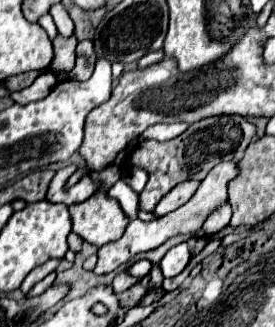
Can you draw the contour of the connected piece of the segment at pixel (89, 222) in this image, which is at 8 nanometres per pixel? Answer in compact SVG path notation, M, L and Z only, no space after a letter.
M112 165L100 173L90 173L92 181L96 181L100 187L96 189L96 193L92 197L88 197L86 201L82 203L72 203L70 205L70 219L72 219L72 231L78 233L84 241L96 245L96 247L102 247L104 243L110 243L110 241L116 241L122 237L126 225L130 223L130 219L126 217L126 213L122 211L120 203L112 197L108 197L108 191L110 187L120 179L120 167Z

